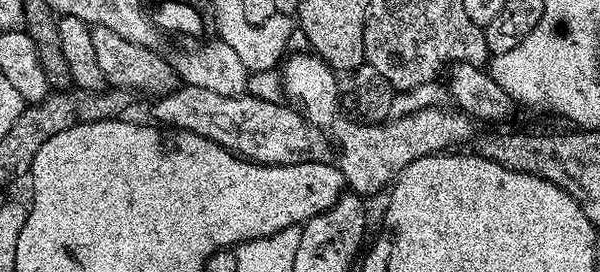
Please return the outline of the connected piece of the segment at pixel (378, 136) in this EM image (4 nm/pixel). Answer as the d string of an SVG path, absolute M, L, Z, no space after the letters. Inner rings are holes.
M296 53L291 57L293 59L290 59L290 57L285 58L282 63L283 90L286 95L288 93L292 97L293 100L291 99L291 102L298 108L300 114L328 136L329 140L334 144L335 150L336 147L340 150L338 166L340 172L344 174L345 184L361 197L376 195L384 186L385 190L395 180L396 176L406 169L406 165L410 165L427 155L438 155L447 152L449 149L455 148L452 147L455 143L464 143L468 138L469 142L477 134L477 124L468 112L459 109L447 111L447 106L444 105L427 107L418 113L410 113L406 117L392 119L388 122L369 123L360 121L360 124L356 124L352 120L355 118L349 117L341 110L340 97L342 87L336 84L337 76L328 72L329 68L326 65L326 61L322 61L314 53Z

